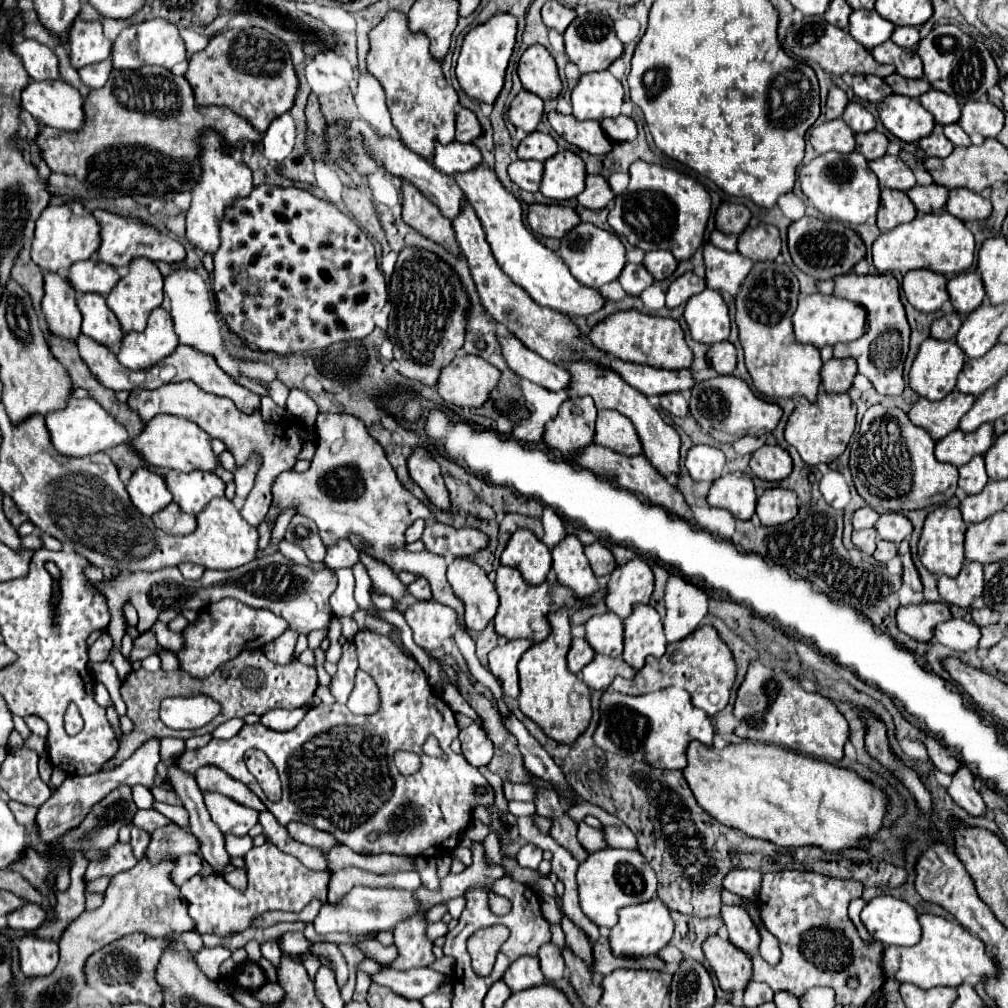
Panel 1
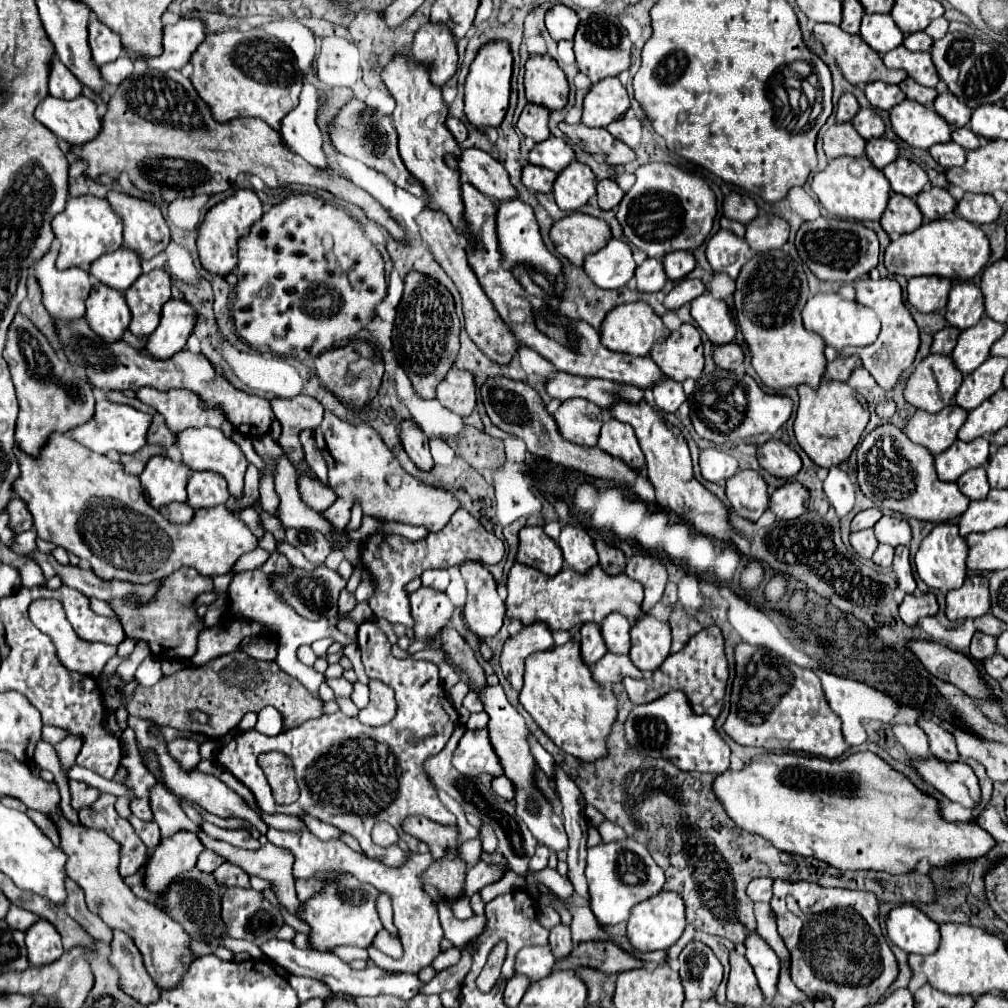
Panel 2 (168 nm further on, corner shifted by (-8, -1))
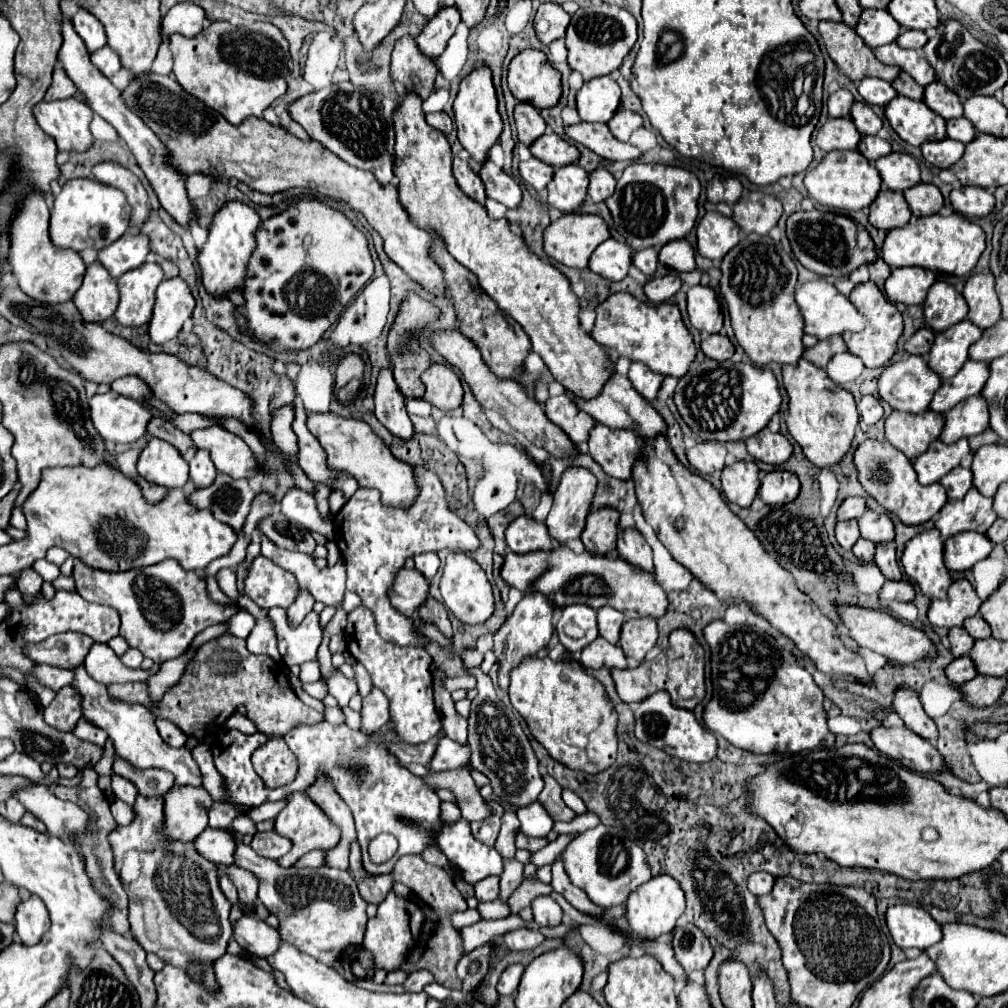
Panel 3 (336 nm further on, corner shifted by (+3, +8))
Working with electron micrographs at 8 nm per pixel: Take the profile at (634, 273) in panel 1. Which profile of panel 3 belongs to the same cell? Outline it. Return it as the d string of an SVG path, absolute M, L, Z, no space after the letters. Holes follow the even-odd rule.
M658 248L638 250L632 260L634 260L634 266L638 266L646 274L646 278L650 278L658 266Z

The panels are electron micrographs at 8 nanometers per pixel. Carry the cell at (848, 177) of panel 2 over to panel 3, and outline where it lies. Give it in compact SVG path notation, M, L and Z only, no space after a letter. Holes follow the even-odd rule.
M834 150L824 156L824 160L806 174L804 184L808 188L810 198L818 200L820 204L834 208L834 210L862 210L868 208L880 188L882 188L882 178L878 170L858 152L858 150Z

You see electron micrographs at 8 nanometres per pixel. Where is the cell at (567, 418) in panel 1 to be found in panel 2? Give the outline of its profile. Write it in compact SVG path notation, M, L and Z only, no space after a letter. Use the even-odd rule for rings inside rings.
M579 397L563 401L553 417L563 439L587 447L597 445L603 411L597 405L591 405L591 401L583 401Z

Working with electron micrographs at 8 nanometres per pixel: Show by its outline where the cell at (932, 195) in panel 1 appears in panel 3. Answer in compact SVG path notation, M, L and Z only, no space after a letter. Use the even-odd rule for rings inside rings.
M916 184L904 192L904 198L912 210L914 216L928 216L928 214L938 214L940 208L944 206L944 198L934 184Z

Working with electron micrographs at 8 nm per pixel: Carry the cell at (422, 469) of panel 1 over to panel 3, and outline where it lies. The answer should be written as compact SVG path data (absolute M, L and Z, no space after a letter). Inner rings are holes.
M382 368L378 374L376 390L374 390L374 414L394 436L408 440L414 434L414 426L406 414L404 396L392 378L390 368Z

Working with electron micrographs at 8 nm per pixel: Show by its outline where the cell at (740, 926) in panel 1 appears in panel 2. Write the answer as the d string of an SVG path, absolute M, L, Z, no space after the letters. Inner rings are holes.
M749 933L745 939L745 957L755 969L759 987L765 995L765 1001L771 1003L777 995L777 977L779 977L779 957L767 945L767 941L757 933Z

